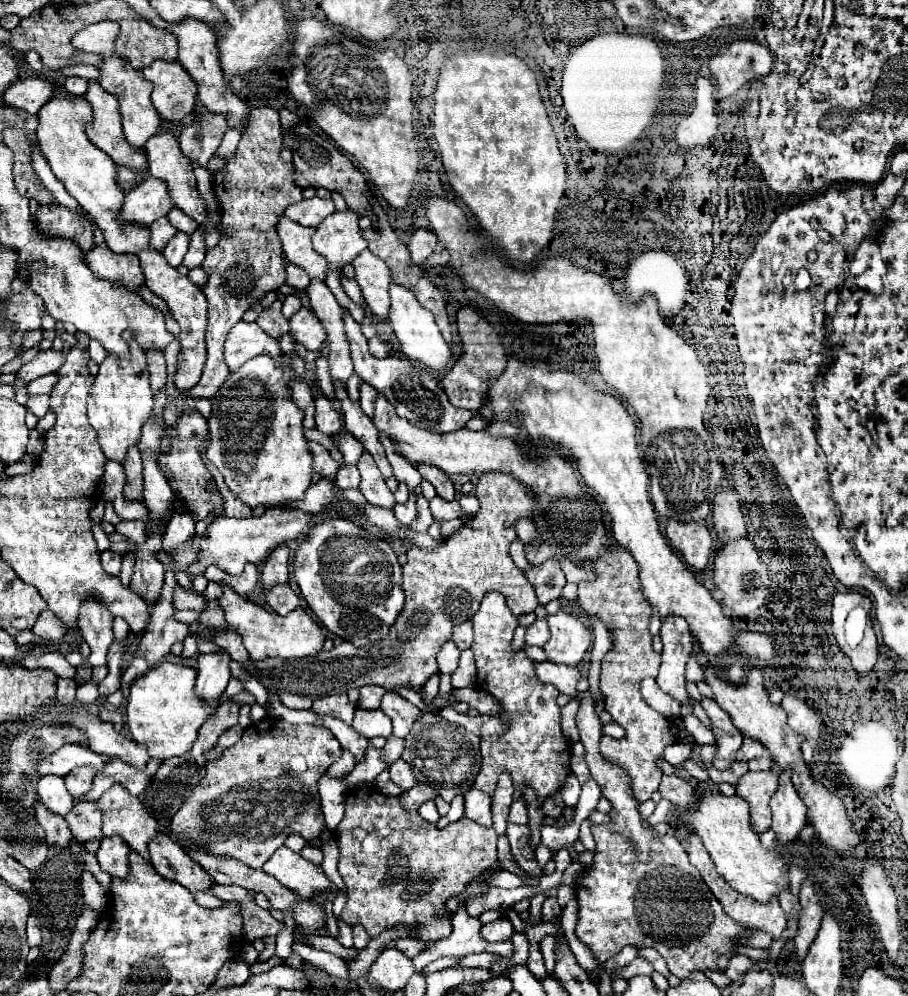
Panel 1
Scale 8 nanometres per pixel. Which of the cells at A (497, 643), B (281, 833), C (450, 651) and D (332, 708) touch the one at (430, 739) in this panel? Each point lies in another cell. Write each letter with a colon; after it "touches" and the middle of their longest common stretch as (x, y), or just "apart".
A: touches (481, 761)
B: apart
C: apart
D: apart

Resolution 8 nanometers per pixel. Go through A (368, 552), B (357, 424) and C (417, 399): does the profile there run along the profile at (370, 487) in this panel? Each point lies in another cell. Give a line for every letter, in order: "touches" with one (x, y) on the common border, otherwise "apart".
A: apart
B: touches (374, 462)
C: apart

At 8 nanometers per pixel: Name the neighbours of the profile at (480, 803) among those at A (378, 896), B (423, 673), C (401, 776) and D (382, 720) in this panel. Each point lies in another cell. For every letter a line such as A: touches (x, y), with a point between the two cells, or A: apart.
A: touches (477, 822)
B: apart
C: apart
D: apart

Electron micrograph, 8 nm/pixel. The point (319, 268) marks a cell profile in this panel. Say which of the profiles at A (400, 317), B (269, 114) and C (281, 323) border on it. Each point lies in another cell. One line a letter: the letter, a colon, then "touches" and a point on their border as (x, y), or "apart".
A: apart
B: touches (280, 239)
C: apart

